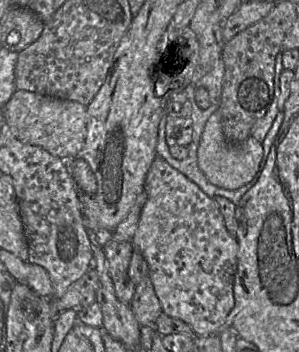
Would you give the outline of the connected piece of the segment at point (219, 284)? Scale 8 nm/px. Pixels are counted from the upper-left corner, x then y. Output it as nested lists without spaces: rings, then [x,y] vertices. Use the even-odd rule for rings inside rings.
[[[157,155],[145,179],[145,192],[147,200],[132,238],[132,245],[148,263],[148,275],[163,312],[188,323],[199,336],[217,335],[223,329],[230,328],[229,314],[235,304],[238,243],[227,230],[217,203]]]

